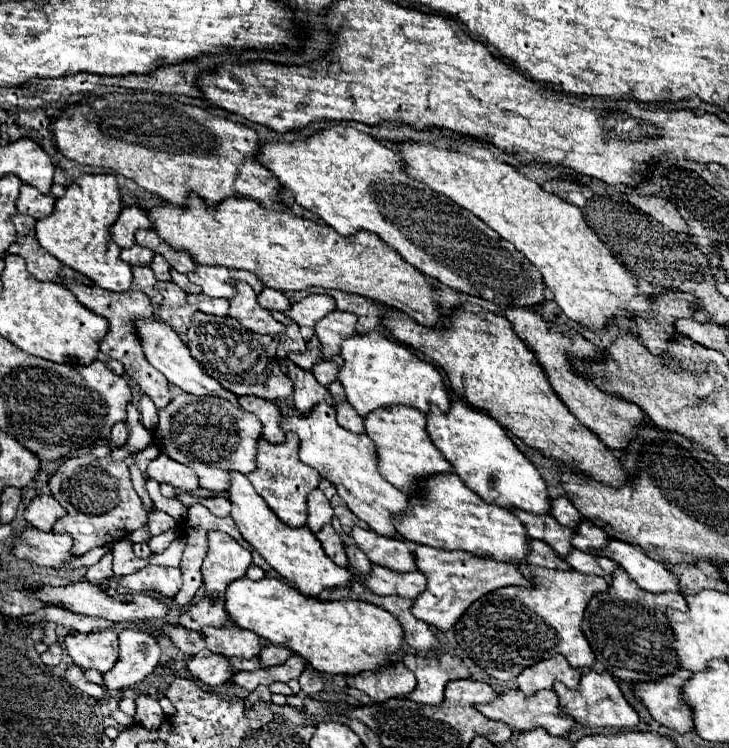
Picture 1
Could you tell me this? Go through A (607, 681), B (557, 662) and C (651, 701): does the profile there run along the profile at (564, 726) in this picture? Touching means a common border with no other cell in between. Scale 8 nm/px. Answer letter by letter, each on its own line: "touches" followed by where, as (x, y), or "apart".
A: touches (562, 706)
B: touches (534, 693)
C: apart

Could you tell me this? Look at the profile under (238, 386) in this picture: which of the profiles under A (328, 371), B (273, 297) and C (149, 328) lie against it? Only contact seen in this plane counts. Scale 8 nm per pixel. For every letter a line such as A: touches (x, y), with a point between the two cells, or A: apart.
A: apart
B: apart
C: touches (207, 371)

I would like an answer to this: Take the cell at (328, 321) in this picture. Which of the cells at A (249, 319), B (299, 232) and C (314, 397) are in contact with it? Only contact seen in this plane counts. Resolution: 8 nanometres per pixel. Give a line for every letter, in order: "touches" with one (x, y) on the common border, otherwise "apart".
A: apart
B: apart
C: apart

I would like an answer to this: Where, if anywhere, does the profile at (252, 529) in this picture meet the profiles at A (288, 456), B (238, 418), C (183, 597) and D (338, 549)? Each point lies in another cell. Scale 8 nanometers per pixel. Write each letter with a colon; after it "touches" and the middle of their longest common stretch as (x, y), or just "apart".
A: touches (270, 507)
B: touches (230, 475)
C: touches (237, 527)
D: touches (327, 554)

